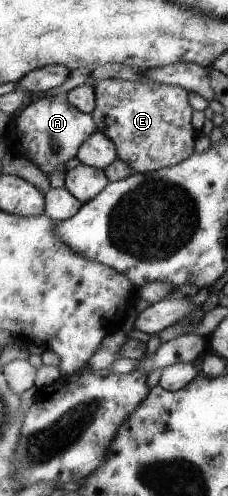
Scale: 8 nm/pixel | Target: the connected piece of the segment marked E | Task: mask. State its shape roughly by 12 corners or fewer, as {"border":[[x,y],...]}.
{"border":[[94,85],[91,116],[133,172],[189,159],[187,89]]}

